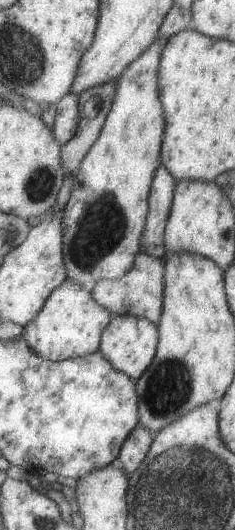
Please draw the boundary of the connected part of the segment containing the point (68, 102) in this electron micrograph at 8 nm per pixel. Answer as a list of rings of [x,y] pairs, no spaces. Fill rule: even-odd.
[[[65,93],[55,102],[55,115],[52,125],[53,138],[64,145],[75,132],[78,121],[78,97]]]

